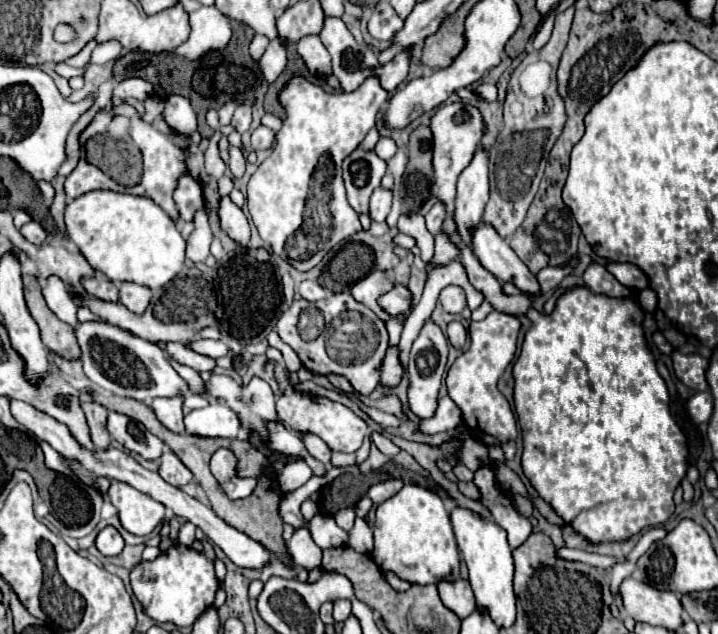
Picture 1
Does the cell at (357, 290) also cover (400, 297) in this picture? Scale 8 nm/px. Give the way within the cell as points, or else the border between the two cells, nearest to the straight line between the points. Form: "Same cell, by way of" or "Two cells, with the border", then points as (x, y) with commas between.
Two cells, with the border (391, 319), (389, 313), (380, 307), (379, 300), (387, 292), (395, 289), (397, 284)

